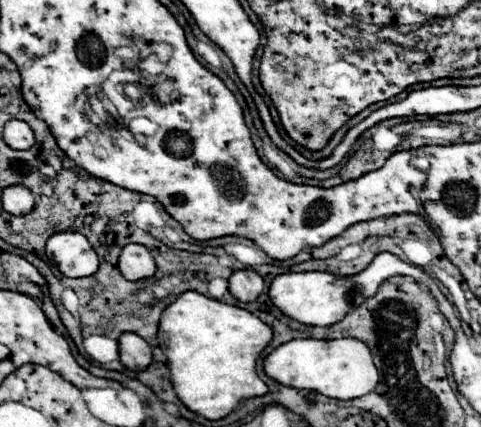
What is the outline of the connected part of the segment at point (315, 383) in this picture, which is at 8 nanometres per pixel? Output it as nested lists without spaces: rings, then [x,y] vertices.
[[[292,339],[276,347],[264,359],[264,371],[270,379],[296,387],[312,389],[334,399],[356,399],[378,385],[378,371],[372,363],[370,349],[358,339]]]

